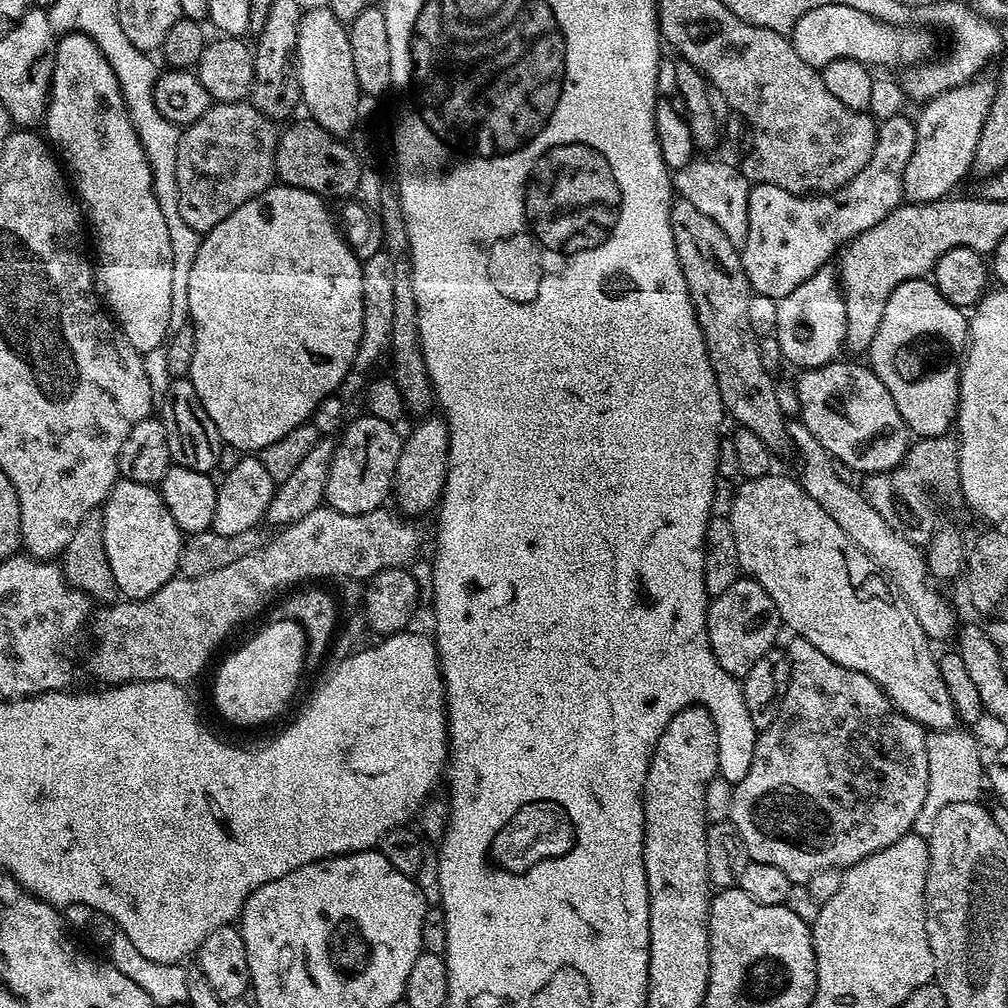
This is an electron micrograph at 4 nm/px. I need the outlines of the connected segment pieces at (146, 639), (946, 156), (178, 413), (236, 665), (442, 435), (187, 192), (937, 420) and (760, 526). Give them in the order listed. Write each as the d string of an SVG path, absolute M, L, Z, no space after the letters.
M327 506L315 508L314 510L310 510L310 514L306 514L306 518L298 518L292 524L283 525L283 527L277 531L280 533L278 533L273 540L271 537L261 548L254 550L250 554L246 554L246 558L238 558L238 562L230 562L230 566L222 566L222 570L214 570L214 574L173 578L170 582L166 582L166 586L162 586L162 590L150 594L144 600L121 599L119 602L112 602L107 606L101 607L104 609L102 609L101 612L99 609L90 620L90 629L92 628L92 636L96 639L96 645L93 646L92 657L88 660L89 670L92 671L98 679L105 680L103 683L108 686L129 684L132 680L169 680L181 686L187 685L187 680L194 679L195 676L207 666L208 659L212 656L212 651L227 638L228 631L230 631L231 628L238 627L247 616L258 615L268 603L271 605L281 594L287 593L289 590L295 589L305 582L324 582L320 580L361 580L361 582L367 582L371 580L373 576L377 576L382 570L386 570L387 568L411 565L411 560L420 552L420 532L412 525L415 523L413 523L411 519L405 518L395 511L392 511L393 513L388 511L389 509L387 507L383 507L375 508L375 510L367 512L366 514L342 514L338 510Z
M977 78L969 84L946 90L923 105L920 117L915 117L916 145L906 174L902 178L903 199L914 204L925 204L945 199L952 187L973 169L979 136L987 112L994 102L997 85L990 79Z
M173 378L166 394L158 402L158 415L162 426L166 426L166 442L170 442L173 464L209 474L217 471L222 441L214 422L210 422L210 414L206 414L191 379Z
M273 619L273 624L256 632L237 652L220 664L212 684L212 700L216 708L232 724L248 728L272 720L292 700L300 675L306 669L308 640L302 626L293 620Z
M429 414L417 424L420 425L403 441L394 485L395 507L408 518L431 513L439 505L448 473L448 423L443 415Z
M211 106L197 121L185 127L180 133L176 163L178 214L182 214L182 222L186 222L190 230L206 233L218 226L222 218L230 218L238 206L273 187L277 139L277 125L251 106Z
M928 278L902 282L882 310L878 334L866 356L873 374L890 390L909 433L917 437L942 436L953 427L960 401L960 365L969 342L968 321Z
M769 474L753 480L745 479L744 485L733 494L732 505L726 509L728 521L734 530L734 542L738 542L738 562L741 573L745 577L757 580L762 586L762 590L766 590L766 594L770 594L783 627L787 631L789 628L792 634L795 634L799 639L810 642L810 646L818 646L818 650L822 650L822 654L826 654L826 658L838 662L838 666L864 672L866 678L873 680L887 694L888 700L897 712L901 712L903 716L908 716L914 722L918 722L926 730L946 732L955 729L958 724L956 711L954 710L954 702L950 702L950 694L946 691L946 684L942 682L940 661L937 653L932 653L933 645L930 643L928 635L924 633L922 626L918 626L918 618L914 618L914 610L910 610L910 606L904 601L902 594L893 584L889 584L887 576L881 572L873 560L860 548L857 548L846 534L846 530L842 530L842 526L838 526L838 522L834 522L834 518L830 518L830 514L826 514L826 510L822 510L822 506L818 506L818 502L814 502L814 498L810 498L810 494L806 494L806 490L801 488L793 477L791 480L788 476L776 475Z

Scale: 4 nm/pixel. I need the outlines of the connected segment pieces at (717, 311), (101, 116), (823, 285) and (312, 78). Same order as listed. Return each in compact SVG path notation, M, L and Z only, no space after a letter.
M679 198L672 202L670 230L674 230L678 262L686 278L698 326L704 335L725 413L731 419L733 416L739 427L758 434L772 453L780 454L790 444L788 424L782 410L778 410L778 398L774 395L776 380L773 373L762 366L760 342L754 330L750 330L750 318L746 318L753 290L742 270L740 248L722 234L718 222L706 218L698 206Z
M69 31L64 34L64 37L57 39L54 44L54 55L52 58L52 84L48 87L48 109L44 115L42 125L43 131L46 133L47 139L58 149L59 155L64 155L63 163L68 163L67 171L72 171L71 179L74 181L74 192L78 197L79 203L82 205L83 211L86 213L86 224L90 229L90 236L96 239L96 256L94 252L94 279L96 282L96 294L100 297L103 307L107 309L113 320L116 321L119 329L123 332L126 342L130 342L130 346L134 346L134 350L141 354L161 347L167 341L170 333L170 290L174 286L174 250L170 246L170 230L166 226L166 218L162 218L162 206L158 206L158 198L154 194L154 186L152 185L152 171L150 170L150 162L146 158L146 154L142 150L142 142L138 138L138 134L134 130L134 126L128 117L128 107L124 105L122 98L122 90L118 78L114 74L114 70L110 70L110 62L106 62L106 58L102 54L102 50L98 50L98 46L90 37L84 35L83 32Z
M833 267L820 268L806 282L798 286L797 290L792 290L790 294L777 301L777 306L777 325L774 335L787 363L790 362L798 370L807 370L831 364L839 357L840 353L838 352L845 345L846 310L844 296L840 290L839 277Z
M321 6L303 13L298 26L298 42L294 57L296 76L300 79L300 99L303 107L308 107L307 115L321 124L330 135L337 138L347 137L347 132L354 128L356 106L362 95L358 78L354 78L354 57L350 55L350 38L345 21L332 13L331 8Z

